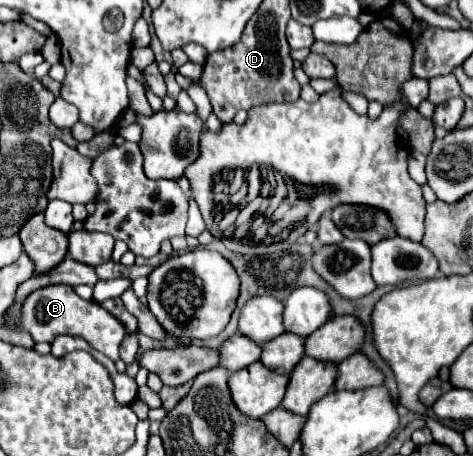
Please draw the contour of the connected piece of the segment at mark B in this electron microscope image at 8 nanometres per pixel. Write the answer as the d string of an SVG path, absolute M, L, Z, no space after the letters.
M64 284L34 290L24 302L22 326L32 334L34 342L52 342L60 334L84 336L92 348L104 352L112 360L118 360L118 348L126 336L126 328L118 322L118 318L106 312L98 302L82 300L70 286Z

